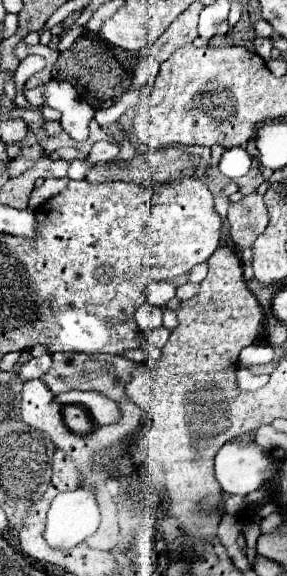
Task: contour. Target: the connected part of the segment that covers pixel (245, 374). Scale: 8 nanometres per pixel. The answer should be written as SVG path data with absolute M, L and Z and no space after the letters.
M238 366L238 370L236 370L236 380L238 380L238 386L240 386L242 390L256 390L256 388L260 388L260 386L264 384L262 378L254 376L254 374L252 374L248 368L244 368L244 366Z

